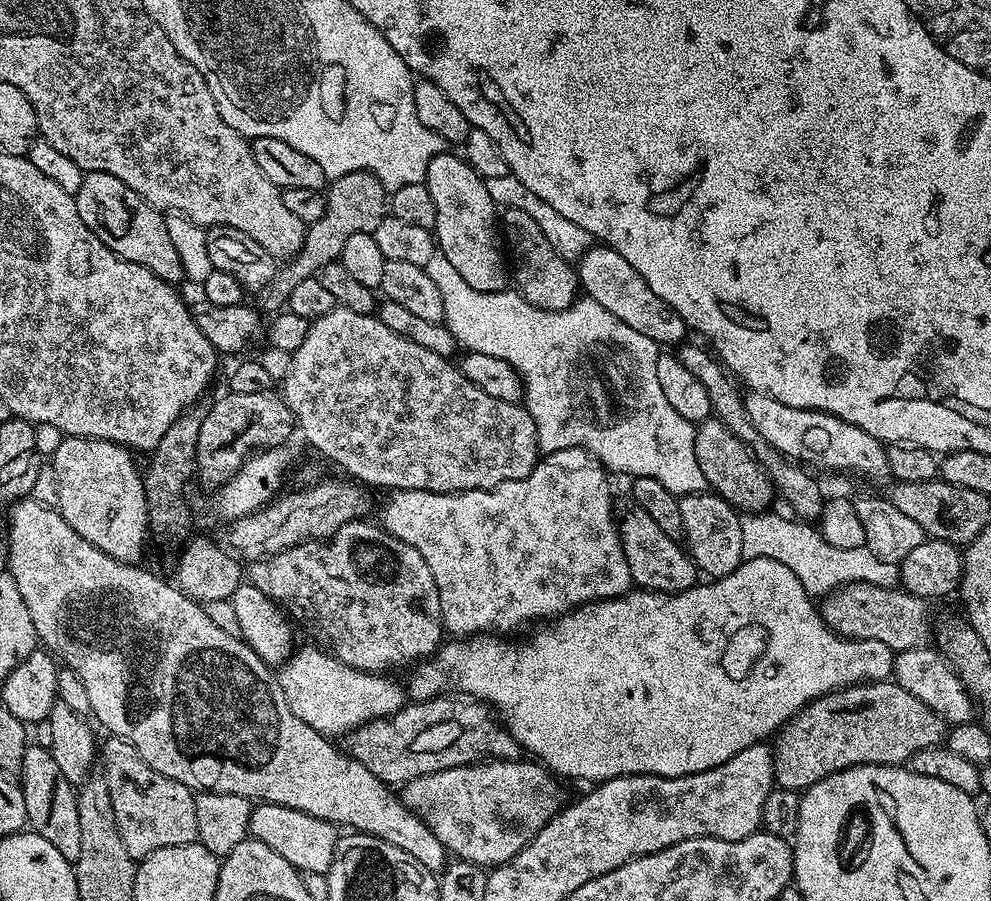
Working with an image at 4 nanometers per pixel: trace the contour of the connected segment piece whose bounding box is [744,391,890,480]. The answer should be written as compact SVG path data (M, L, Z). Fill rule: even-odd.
M749 391L744 396L744 406L746 414L750 414L750 422L754 422L754 430L758 430L758 434L762 434L762 438L766 438L770 446L774 446L788 459L797 461L812 470L825 468L828 472L853 472L854 475L865 476L868 480L889 479L885 445L878 438L866 434L866 430L850 422L842 422L828 412L819 412L813 408L786 406L786 402L778 402L778 398L768 396L765 392Z

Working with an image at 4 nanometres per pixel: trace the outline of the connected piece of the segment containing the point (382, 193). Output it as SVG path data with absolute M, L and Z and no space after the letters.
M369 172L342 174L326 188L325 213L317 221L309 223L304 233L304 242L291 260L277 267L276 292L284 292L290 298L299 284L306 278L317 275L321 268L339 261L342 246L353 234L374 234L378 226L390 214L390 192L382 181Z

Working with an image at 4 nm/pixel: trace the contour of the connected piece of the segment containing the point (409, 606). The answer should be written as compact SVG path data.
M368 518L351 520L343 524L327 542L309 540L306 544L299 544L273 556L265 556L263 560L251 561L246 568L246 580L247 583L262 590L262 594L266 594L273 602L280 605L297 625L300 623L317 640L313 641L321 649L327 650L346 666L357 668L359 672L388 674L391 673L391 668L404 668L407 664L412 666L417 662L429 659L445 639L446 629L442 618L440 591L434 582L434 574L430 574L430 566L426 566L426 558L422 558L422 554L418 554L418 550L414 546L410 546L410 542L402 542L398 538L394 538L379 523L371 524L370 521L371 519Z

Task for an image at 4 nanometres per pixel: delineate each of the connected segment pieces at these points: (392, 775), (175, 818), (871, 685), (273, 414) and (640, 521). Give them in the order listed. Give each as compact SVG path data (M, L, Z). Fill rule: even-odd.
M441 694L431 700L405 703L393 716L382 716L378 720L370 720L367 724L353 728L346 736L348 755L362 762L362 766L366 766L370 774L374 774L383 784L389 786L403 786L414 778L422 778L438 770L464 768L467 764L478 764L485 760L521 759L521 744L504 727L497 713L489 705L471 698L461 698L459 695L448 695Z
M109 735L107 739L98 752L99 763L104 763L102 784L109 788L114 822L127 853L139 862L154 854L154 850L166 846L197 843L198 814L193 789L182 782L174 782L174 778L166 778L166 774L158 774L158 770L151 768L134 746L119 736Z
M891 679L849 684L846 688L837 688L817 700L811 700L775 733L776 744L773 743L771 749L776 784L789 788L792 792L800 792L830 774L859 764L904 766L911 761L914 754L918 754L918 750L937 747L945 736L945 721L938 714L934 714L934 710L930 710L926 702L918 702L914 694L902 690L902 686L898 686Z
M269 390L258 394L228 392L221 400L212 400L211 408L202 420L198 435L195 475L208 484L223 486L250 456L266 448L287 445L288 435L294 432L292 412L283 395Z
M634 506L632 512L634 516L619 517L617 532L620 534L633 585L643 591L670 594L692 588L698 580L698 569L685 549L676 540L667 537L646 510Z

